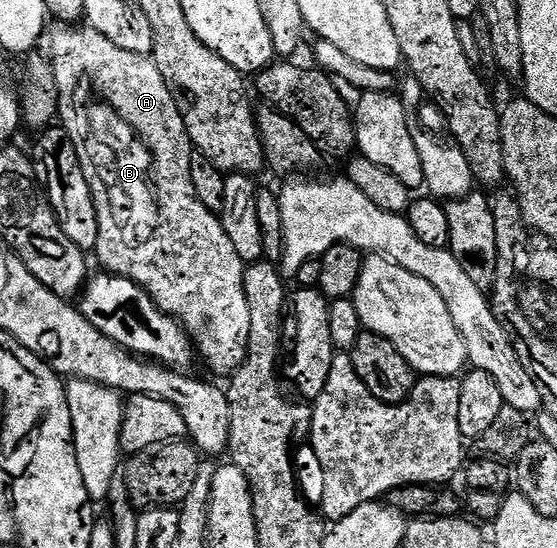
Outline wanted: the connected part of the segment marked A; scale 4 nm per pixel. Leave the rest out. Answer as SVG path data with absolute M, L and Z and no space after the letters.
M101 33L95 35L83 35L83 39L71 39L71 55L75 55L75 63L87 55L87 47L91 43L99 43L103 47L103 55L107 55L107 63L115 59L117 70L91 71L95 79L99 79L99 87L103 87L98 98L114 103L147 139L151 139L151 151L155 151L155 167L159 167L159 203L163 203L163 223L159 223L159 231L155 231L155 239L127 239L127 235L119 235L115 227L103 227L103 231L97 231L97 245L93 248L93 255L99 258L99 263L104 272L119 275L123 279L133 281L159 306L160 311L171 316L180 327L187 333L194 350L216 371L219 375L230 377L234 375L247 356L249 345L249 301L245 301L245 289L243 288L243 272L245 264L241 257L237 257L237 249L233 249L233 241L225 234L223 220L216 212L209 210L197 197L191 180L191 156L193 148L191 138L185 129L185 121L179 112L177 101L165 85L165 77L161 77L161 69L157 69L154 58L137 53L129 53L125 49L117 49L113 41L101 37Z

